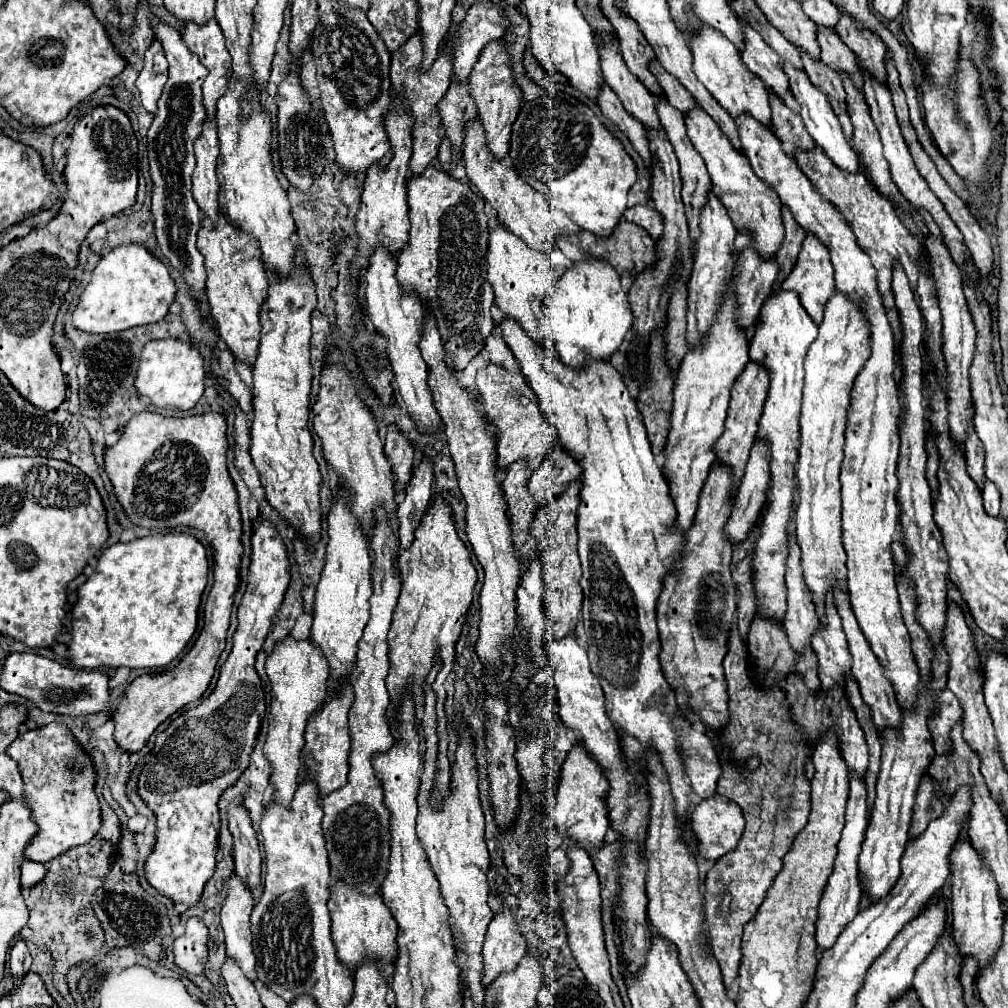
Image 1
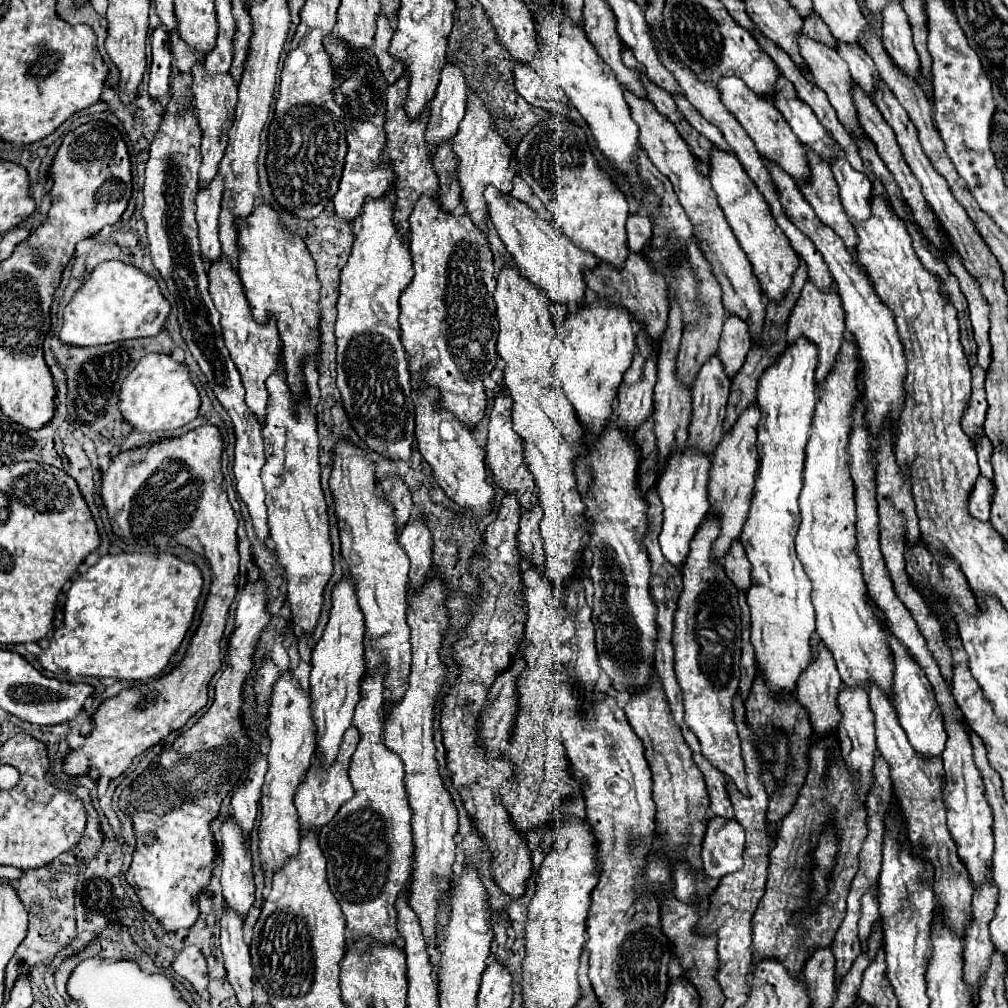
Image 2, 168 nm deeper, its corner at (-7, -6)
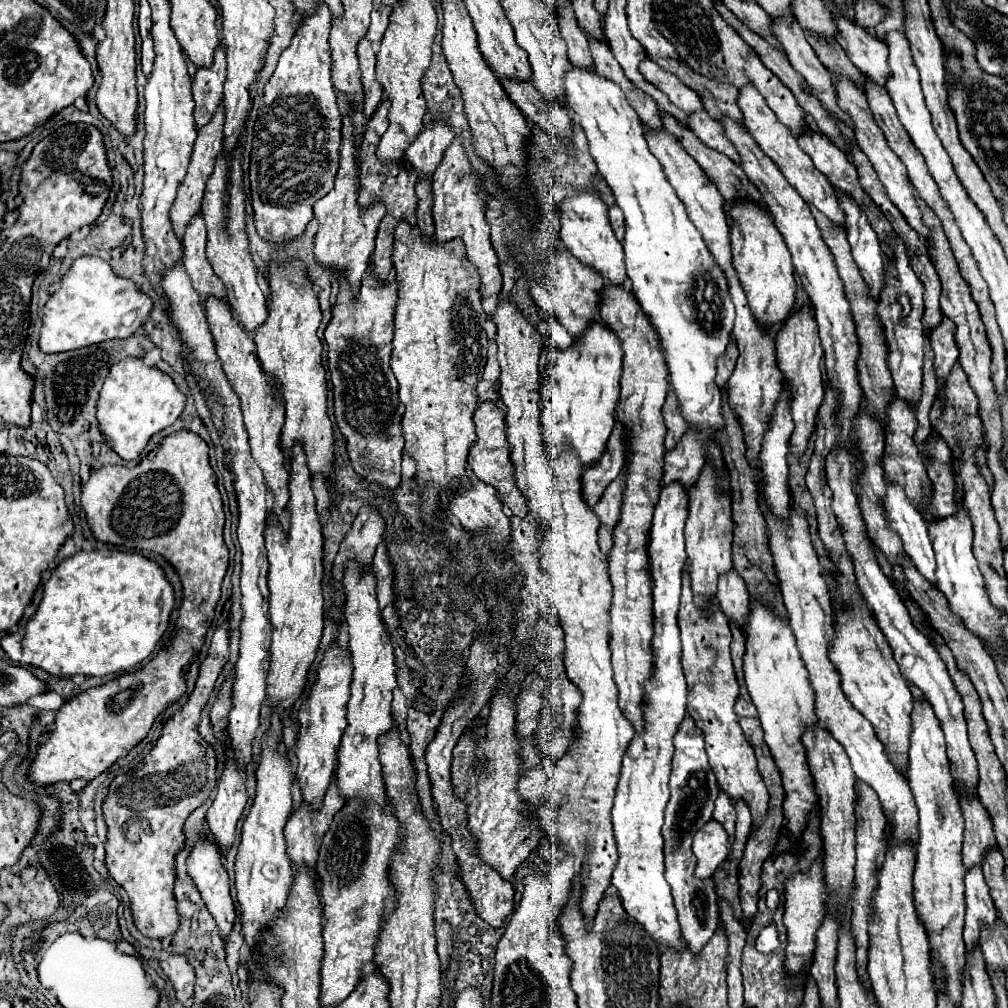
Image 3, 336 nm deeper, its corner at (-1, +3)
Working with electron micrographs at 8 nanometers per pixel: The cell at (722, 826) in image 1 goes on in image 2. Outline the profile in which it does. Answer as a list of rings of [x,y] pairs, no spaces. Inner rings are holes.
[[[712,817],[706,827],[702,841],[702,871],[706,877],[722,879],[738,869],[742,869],[744,851],[744,829],[738,821]]]

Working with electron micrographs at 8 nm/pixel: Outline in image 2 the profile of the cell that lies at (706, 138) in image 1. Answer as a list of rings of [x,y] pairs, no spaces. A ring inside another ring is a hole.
[[[714,149],[712,157],[710,157],[710,179],[712,179],[714,191],[718,195],[718,201],[724,209],[726,221],[730,223],[740,247],[748,255],[748,261],[752,263],[752,269],[762,287],[762,293],[770,301],[782,301],[782,295],[786,295],[786,291],[792,285],[792,275],[798,269],[800,261],[798,261],[788,237],[774,221],[768,203],[758,193],[754,181],[746,175],[746,171],[740,165],[740,161],[736,159],[736,155]]]

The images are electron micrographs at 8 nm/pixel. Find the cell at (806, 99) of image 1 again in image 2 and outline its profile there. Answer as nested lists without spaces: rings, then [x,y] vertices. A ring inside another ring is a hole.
[[[840,145],[834,147],[834,163],[832,163],[832,173],[838,183],[838,195],[844,205],[846,215],[854,223],[864,223],[870,219],[870,197],[872,197],[872,187],[866,175],[854,171]]]

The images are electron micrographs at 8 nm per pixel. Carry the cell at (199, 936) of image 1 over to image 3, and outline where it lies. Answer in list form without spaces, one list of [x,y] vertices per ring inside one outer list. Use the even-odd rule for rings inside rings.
[[[168,954],[166,958],[162,958],[160,964],[162,964],[164,974],[174,982],[176,998],[178,998],[180,1002],[186,1002],[186,1000],[194,994],[194,984],[196,984],[196,972],[194,972],[194,968],[188,964],[186,956]]]

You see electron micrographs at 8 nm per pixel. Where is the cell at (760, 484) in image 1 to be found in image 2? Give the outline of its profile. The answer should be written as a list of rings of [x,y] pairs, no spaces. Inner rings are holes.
[[[740,539],[734,541],[730,553],[724,557],[724,569],[738,591],[746,591],[750,587],[750,561],[742,549]]]

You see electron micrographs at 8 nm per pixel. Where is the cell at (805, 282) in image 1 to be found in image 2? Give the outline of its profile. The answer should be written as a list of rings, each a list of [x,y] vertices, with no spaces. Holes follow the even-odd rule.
[[[806,281],[802,293],[800,293],[800,299],[796,301],[794,309],[792,309],[792,315],[788,319],[788,345],[794,345],[794,341],[798,337],[806,337],[810,343],[814,343],[818,347],[818,367],[816,367],[816,373],[814,373],[814,379],[816,379],[816,385],[826,379],[826,375],[830,373],[834,361],[836,361],[836,355],[838,355],[838,349],[842,345],[842,339],[844,339],[844,309],[842,309],[842,303],[840,303],[840,295],[838,293],[822,293],[816,285],[812,285],[810,281]]]

